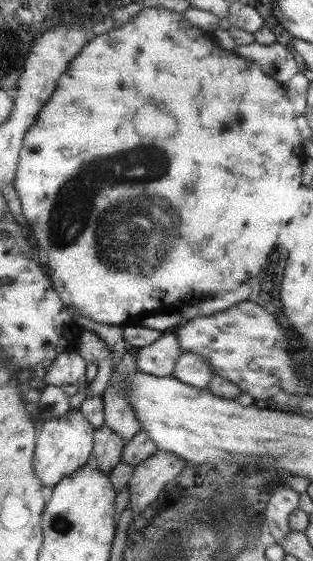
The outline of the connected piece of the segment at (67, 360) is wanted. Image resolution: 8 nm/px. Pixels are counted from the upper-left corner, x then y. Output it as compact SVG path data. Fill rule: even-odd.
M74 349L62 353L49 368L46 383L48 386L57 385L65 389L67 395L77 395L89 385L87 362L80 352Z

